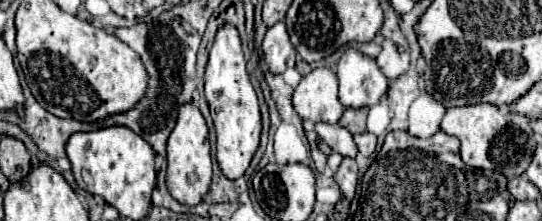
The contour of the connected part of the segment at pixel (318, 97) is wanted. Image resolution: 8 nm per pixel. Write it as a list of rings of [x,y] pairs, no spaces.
[[[322,67],[302,77],[292,95],[292,107],[302,121],[322,121],[330,125],[338,123],[344,107],[338,99],[336,75],[328,67]]]

